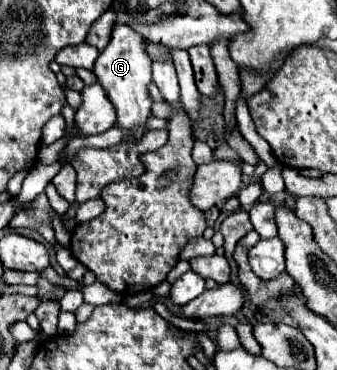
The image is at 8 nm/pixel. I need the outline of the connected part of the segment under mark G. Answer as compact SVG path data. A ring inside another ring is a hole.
M116 23L112 31L112 39L104 51L100 51L94 69L98 77L98 83L104 87L110 103L116 109L118 121L116 127L122 131L128 131L126 139L122 143L136 143L148 133L148 119L152 117L152 97L148 91L148 85L152 83L152 61L146 53L146 39L132 31L128 25Z

